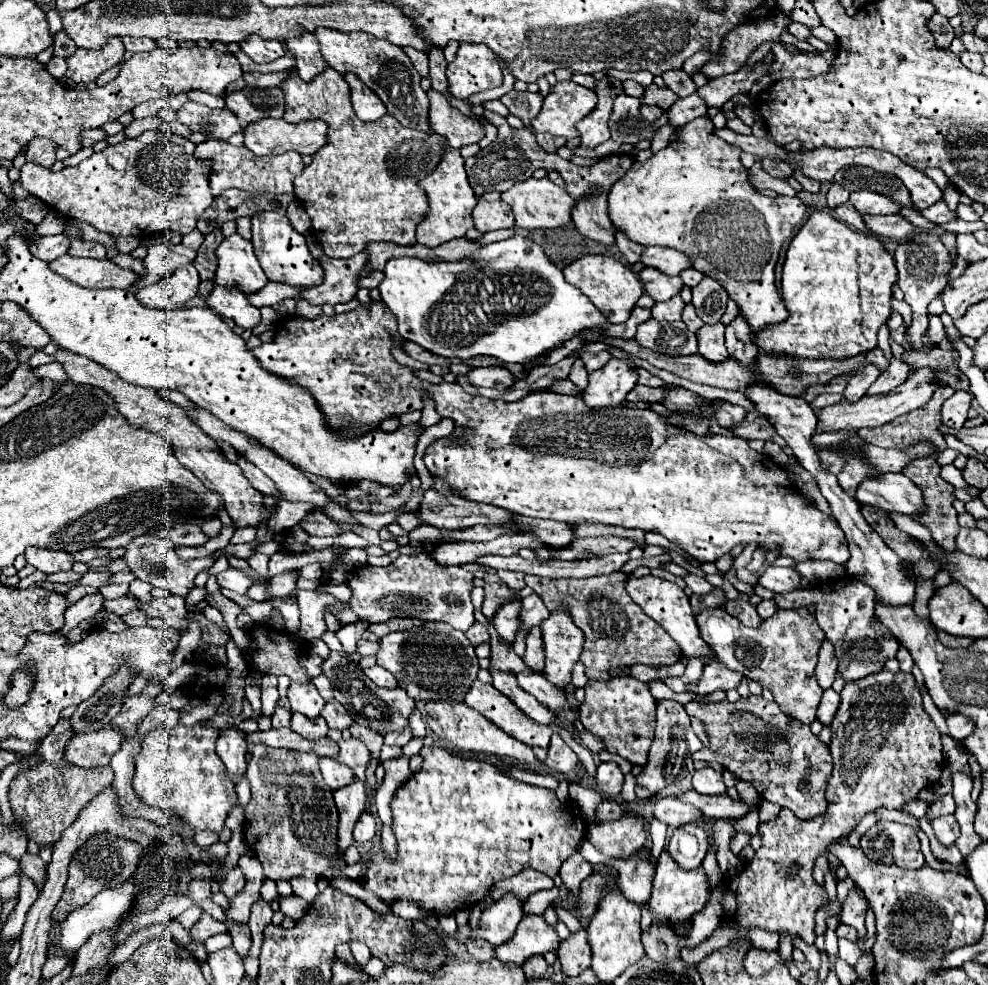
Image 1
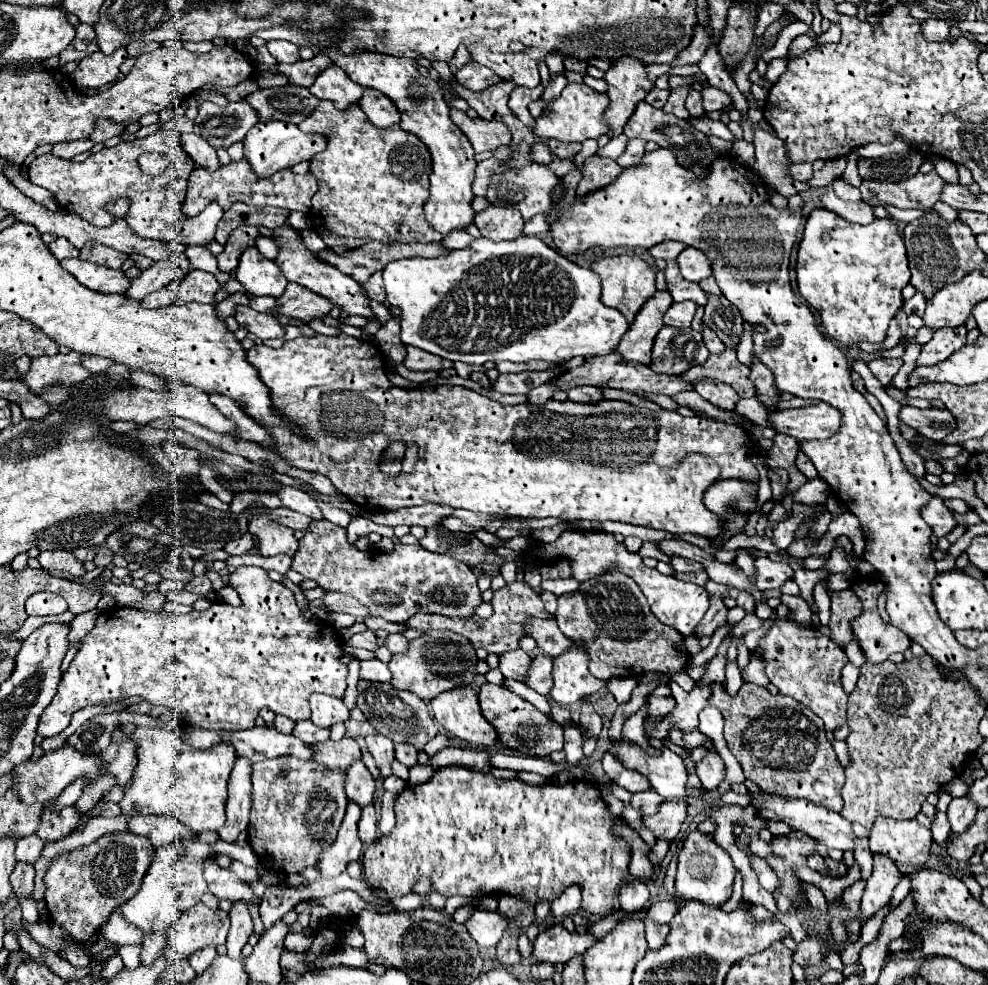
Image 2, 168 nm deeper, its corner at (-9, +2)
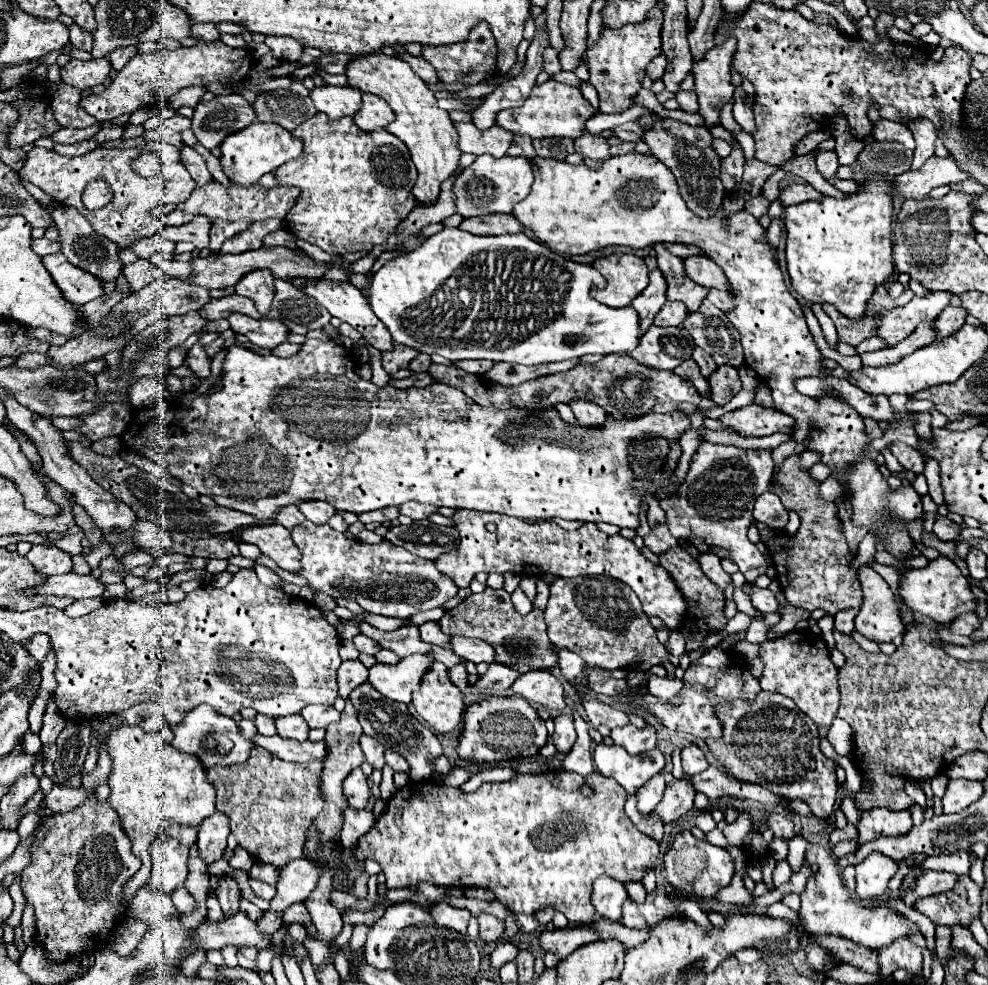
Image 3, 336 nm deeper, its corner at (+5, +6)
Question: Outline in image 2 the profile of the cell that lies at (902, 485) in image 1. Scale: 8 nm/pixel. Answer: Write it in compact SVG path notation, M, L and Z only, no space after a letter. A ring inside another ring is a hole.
M932 498L930 504L926 504L922 508L922 516L932 526L936 536L948 536L958 526L952 512L944 506L944 502L940 498Z

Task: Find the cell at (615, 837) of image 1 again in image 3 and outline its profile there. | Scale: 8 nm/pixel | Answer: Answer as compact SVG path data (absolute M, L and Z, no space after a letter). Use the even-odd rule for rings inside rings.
M684 776L682 780L678 780L678 784L670 784L670 788L664 790L664 796L656 806L656 810L652 810L652 814L658 816L664 822L664 826L668 826L678 818L682 818L684 814L688 814L688 810L692 810L694 794L696 794L694 788L686 784Z

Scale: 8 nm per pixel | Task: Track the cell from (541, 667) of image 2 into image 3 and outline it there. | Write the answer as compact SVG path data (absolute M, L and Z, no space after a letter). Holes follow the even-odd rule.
M494 662L490 664L488 672L484 676L480 676L480 680L476 682L476 686L488 694L502 694L504 690L508 690L514 680L520 676L518 670L506 666L506 664L500 664L500 662Z

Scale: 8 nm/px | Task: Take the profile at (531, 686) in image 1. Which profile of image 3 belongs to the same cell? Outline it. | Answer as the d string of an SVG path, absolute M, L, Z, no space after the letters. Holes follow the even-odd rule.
M454 636L454 638L450 638L450 642L452 642L452 650L454 650L462 660L470 660L470 662L474 662L474 664L478 664L478 662L492 664L494 658L496 658L494 648L490 648L490 644L486 644L486 642L482 642L482 640Z

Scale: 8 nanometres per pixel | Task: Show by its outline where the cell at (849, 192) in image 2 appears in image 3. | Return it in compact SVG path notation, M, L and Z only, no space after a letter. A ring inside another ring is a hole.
M816 150L816 166L818 166L818 172L830 180L830 178L836 178L836 170L838 170L838 160L836 160L836 154L834 152L824 152L824 150Z

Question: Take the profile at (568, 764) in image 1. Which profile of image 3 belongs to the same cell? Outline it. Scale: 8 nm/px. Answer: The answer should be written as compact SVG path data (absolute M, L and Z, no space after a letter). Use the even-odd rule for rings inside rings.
M560 714L554 718L554 734L552 734L552 742L558 748L560 754L570 752L572 744L576 742L576 730L572 724L572 716L568 714Z

